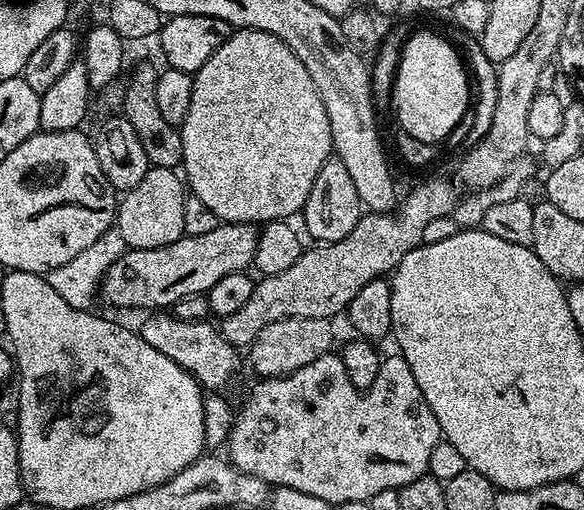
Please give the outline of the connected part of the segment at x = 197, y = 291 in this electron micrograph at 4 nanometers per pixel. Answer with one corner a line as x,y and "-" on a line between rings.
218,222
211,233
182,235
179,241
155,249
129,249
107,269
101,278
99,288
100,302
110,303
113,307
149,307
145,309
169,309
174,303
183,301
188,295
205,295
215,281
227,277
227,273
248,272
253,267
253,258
257,252
259,231
252,223

